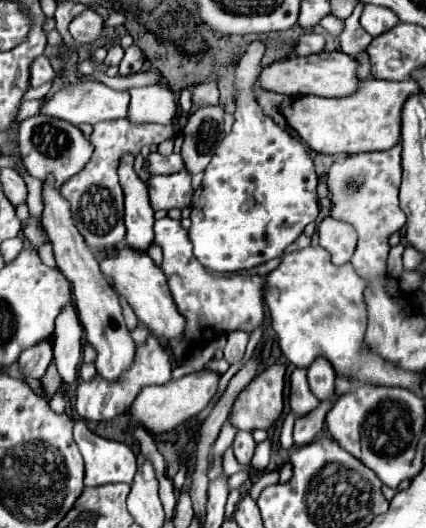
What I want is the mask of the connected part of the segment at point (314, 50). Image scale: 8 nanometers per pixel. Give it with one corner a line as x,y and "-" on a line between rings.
316,32
302,34
294,46
296,56
310,56
310,54
318,54
322,50
324,50
324,36
316,34

